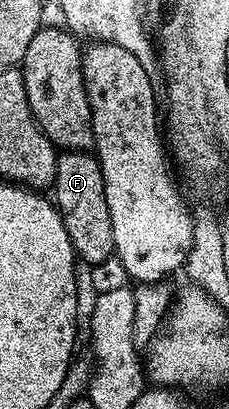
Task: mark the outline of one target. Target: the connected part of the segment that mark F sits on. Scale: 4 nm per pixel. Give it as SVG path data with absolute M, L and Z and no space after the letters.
M89 151L58 152L51 197L71 235L71 247L78 262L101 265L115 253L115 231L111 231L111 210L107 207L107 191L103 187L103 171L96 156Z

